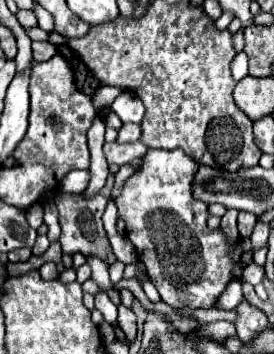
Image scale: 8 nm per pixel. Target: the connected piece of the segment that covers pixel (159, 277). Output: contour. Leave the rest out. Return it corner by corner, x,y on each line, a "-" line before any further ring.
148,150
142,160
142,166
126,182
120,198
116,200
118,214
126,222
126,236
134,244
138,258
146,264
148,276
156,286
162,302
176,308
180,316
192,316
196,308
214,308
220,294
232,280
234,266
240,264
242,246
240,242
228,242
220,228
212,230
206,224
208,204
192,196
194,174
198,172
200,162
192,160
184,150

